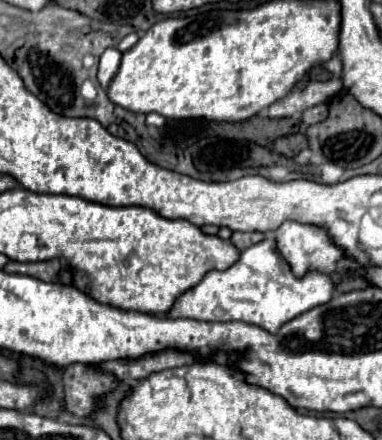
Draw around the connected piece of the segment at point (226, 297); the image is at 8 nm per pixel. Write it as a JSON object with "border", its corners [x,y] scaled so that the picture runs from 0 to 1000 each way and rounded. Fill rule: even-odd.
{"border":[[[699,530],[688,548],[636,566],[615,602],[589,616],[547,616],[510,652],[474,666],[432,720],[495,720],[542,734],[631,730],[647,739],[673,739],[704,757],[725,757],[736,739],[772,725],[777,716],[866,684],[872,666],[877,648],[856,625],[809,616],[793,630],[772,630],[751,593],[741,593],[730,580],[715,534]]]}

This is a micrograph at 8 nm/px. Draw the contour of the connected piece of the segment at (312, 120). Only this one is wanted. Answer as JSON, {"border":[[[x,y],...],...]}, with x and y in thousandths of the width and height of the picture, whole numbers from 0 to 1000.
{"border":[[[840,234],[840,239],[825,239],[804,252],[793,252],[793,280],[798,284],[825,284],[825,280],[851,275],[856,261],[861,261],[861,243],[856,243],[856,234]]]}

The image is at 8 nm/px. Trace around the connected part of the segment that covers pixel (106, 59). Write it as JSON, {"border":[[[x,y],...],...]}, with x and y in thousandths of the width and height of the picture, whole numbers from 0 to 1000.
{"border":[[[275,111],[275,120],[259,134],[259,157],[254,157],[254,180],[264,198],[280,198],[291,189],[291,175],[306,166],[317,139],[317,120],[306,111]]]}

